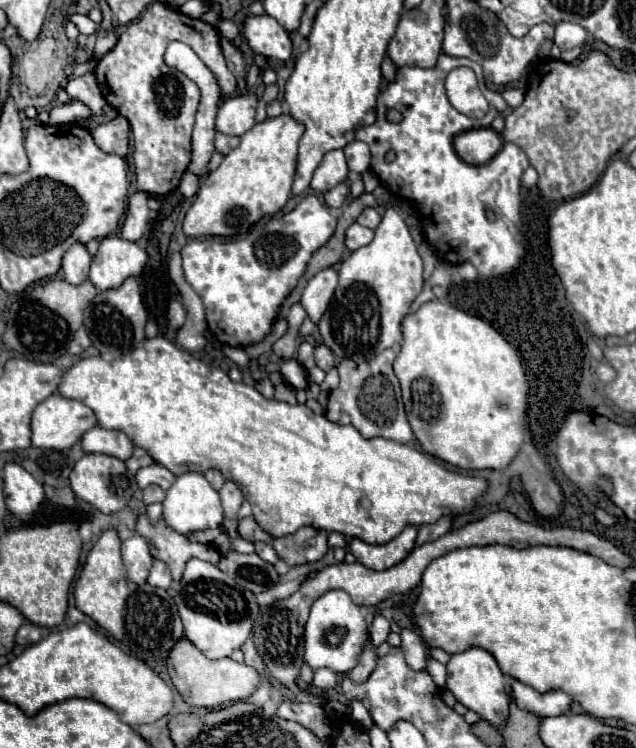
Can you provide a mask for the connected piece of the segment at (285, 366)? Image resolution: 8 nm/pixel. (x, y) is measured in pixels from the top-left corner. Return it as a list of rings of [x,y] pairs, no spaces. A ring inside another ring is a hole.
[[[282,360],[280,364],[280,372],[282,376],[286,378],[286,382],[294,388],[294,390],[300,390],[300,388],[306,388],[308,386],[308,380],[306,380],[306,370],[294,360]]]

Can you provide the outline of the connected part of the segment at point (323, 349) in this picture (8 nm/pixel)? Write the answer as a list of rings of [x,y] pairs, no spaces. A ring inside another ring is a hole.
[[[324,344],[314,346],[314,360],[316,360],[316,364],[318,364],[322,370],[326,370],[326,372],[328,372],[328,370],[334,366],[334,362],[336,362],[332,350],[330,350],[328,346],[324,346]]]

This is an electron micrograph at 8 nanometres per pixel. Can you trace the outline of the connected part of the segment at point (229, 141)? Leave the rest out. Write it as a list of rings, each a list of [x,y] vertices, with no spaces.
[[[216,134],[214,146],[216,146],[216,152],[220,152],[220,154],[228,154],[234,146],[238,146],[238,142],[240,142],[240,138],[226,136],[226,134]]]

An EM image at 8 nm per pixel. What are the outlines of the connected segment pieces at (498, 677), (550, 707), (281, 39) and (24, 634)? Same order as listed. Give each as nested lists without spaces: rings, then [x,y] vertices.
[[[468,648],[466,652],[454,654],[448,662],[448,680],[446,688],[454,694],[454,698],[464,704],[468,710],[476,712],[482,720],[490,722],[494,728],[502,728],[508,722],[508,704],[510,698],[504,690],[506,678],[500,672],[494,656],[482,648]]]
[[[514,680],[510,686],[510,696],[518,704],[518,708],[528,710],[540,718],[558,716],[570,710],[572,698],[566,692],[536,692],[534,688]]]
[[[268,14],[246,16],[240,32],[256,54],[276,60],[288,60],[292,54],[288,32],[282,30],[282,26]]]
[[[24,622],[16,634],[16,642],[20,646],[26,646],[26,644],[34,644],[42,638],[42,628],[32,624],[32,622]]]

